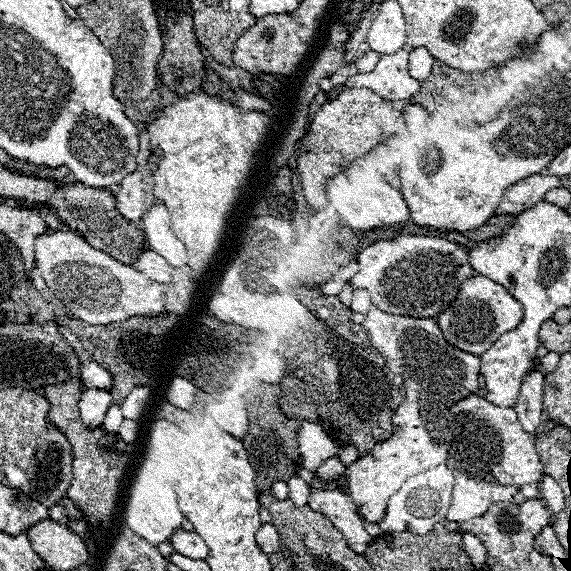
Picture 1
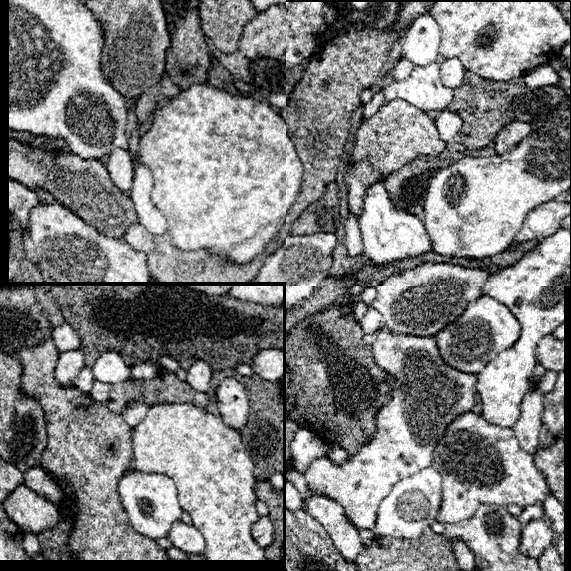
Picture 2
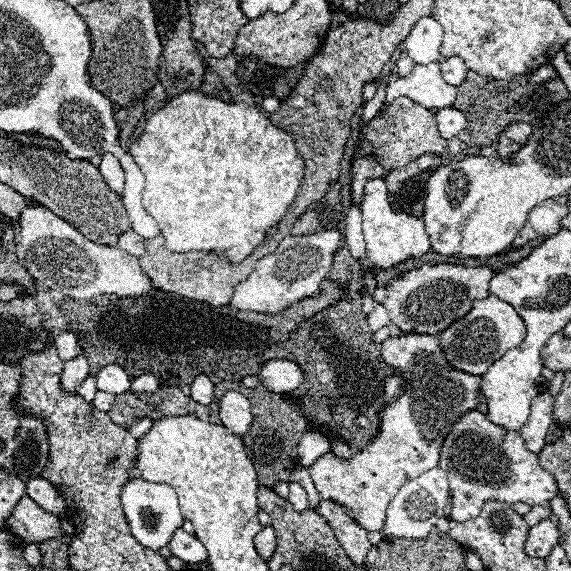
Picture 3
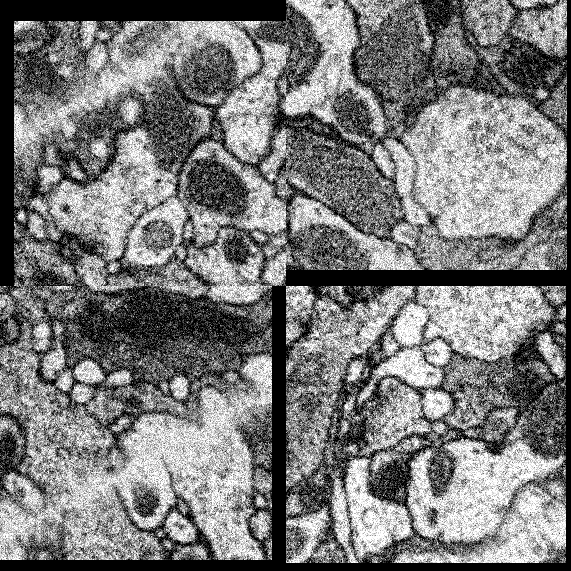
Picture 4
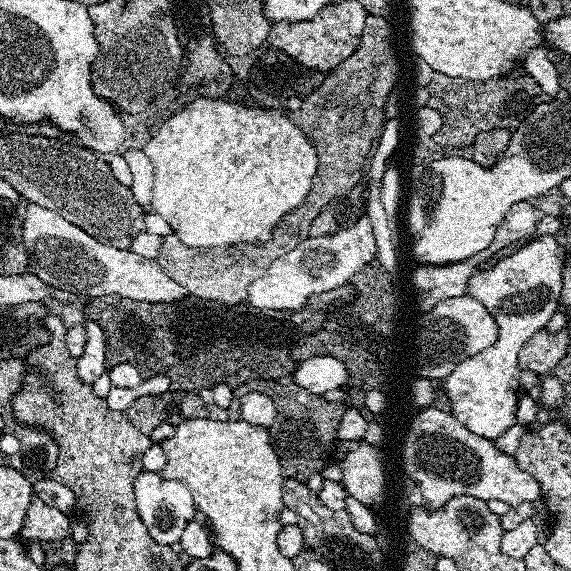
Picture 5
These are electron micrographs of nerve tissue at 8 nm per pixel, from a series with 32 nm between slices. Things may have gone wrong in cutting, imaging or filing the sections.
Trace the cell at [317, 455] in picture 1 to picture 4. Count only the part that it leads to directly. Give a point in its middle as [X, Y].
[47, 176]

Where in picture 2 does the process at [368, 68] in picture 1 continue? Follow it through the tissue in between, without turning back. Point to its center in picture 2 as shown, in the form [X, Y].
[401, 72]

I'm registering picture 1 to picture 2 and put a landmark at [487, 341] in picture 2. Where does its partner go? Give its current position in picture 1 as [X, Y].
[488, 323]

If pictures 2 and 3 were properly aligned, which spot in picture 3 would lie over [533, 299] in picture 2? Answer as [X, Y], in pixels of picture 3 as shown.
[540, 299]

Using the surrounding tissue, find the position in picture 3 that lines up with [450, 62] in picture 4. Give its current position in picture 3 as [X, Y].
[179, 72]

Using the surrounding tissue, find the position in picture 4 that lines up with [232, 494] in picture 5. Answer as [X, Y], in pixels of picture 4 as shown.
[209, 477]

